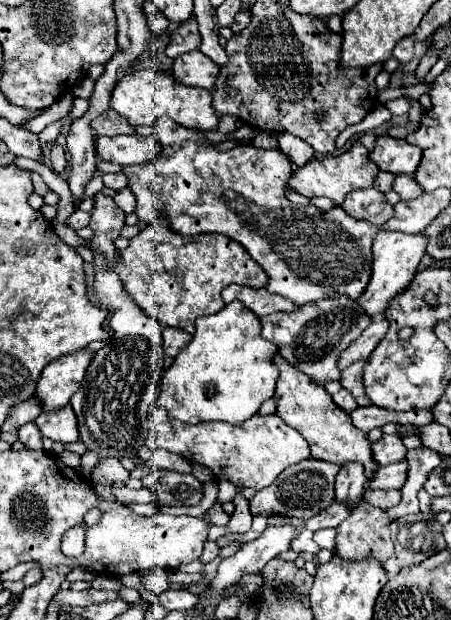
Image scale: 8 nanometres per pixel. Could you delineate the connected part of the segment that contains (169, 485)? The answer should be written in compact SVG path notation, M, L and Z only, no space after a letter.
M165 473L153 487L159 505L199 505L203 499L203 483L195 475Z

